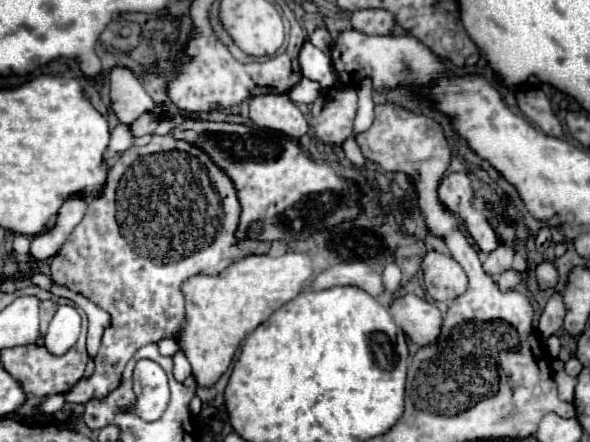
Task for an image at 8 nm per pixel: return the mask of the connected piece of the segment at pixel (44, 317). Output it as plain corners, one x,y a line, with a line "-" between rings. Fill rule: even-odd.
44,300
42,306
40,306
40,334
46,336
46,330
48,330
48,320
54,318
58,310
58,304
54,300

